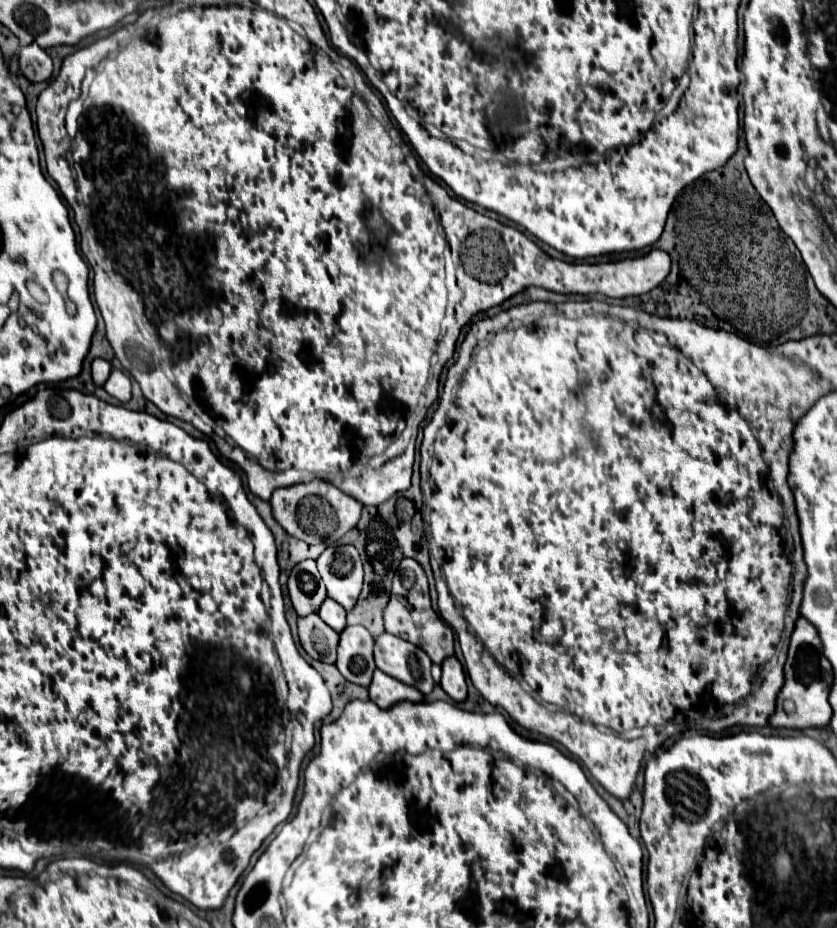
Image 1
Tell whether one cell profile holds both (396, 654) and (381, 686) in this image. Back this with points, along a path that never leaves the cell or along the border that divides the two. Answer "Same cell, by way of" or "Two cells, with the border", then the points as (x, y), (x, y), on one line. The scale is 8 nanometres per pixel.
Two cells, with the border (376, 669), (382, 670), (385, 674), (404, 682), (407, 686), (416, 688), (424, 697)

